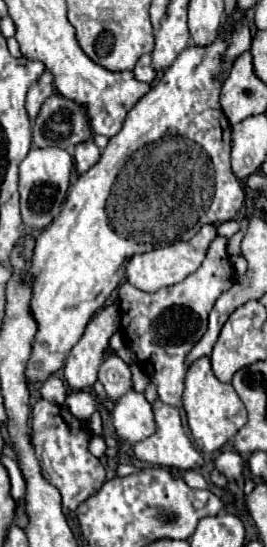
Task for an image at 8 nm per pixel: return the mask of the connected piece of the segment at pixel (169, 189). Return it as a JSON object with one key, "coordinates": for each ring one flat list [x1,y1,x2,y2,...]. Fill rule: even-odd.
{"coordinates":[[221,27,213,45,205,49,191,45,181,51,159,83,127,113,121,131,109,139,99,163,79,175,75,185,71,185,67,201,53,225,37,237,29,265,29,277,33,277,29,309,37,321,37,335,25,369,29,383,43,383,63,367,67,353,83,337,89,319,123,281,131,257,177,241,189,241,203,225,221,225,239,213,245,195,229,167,231,125,219,105,221,83,227,79,225,71,231,69,231,65,221,61,227,35]]}

